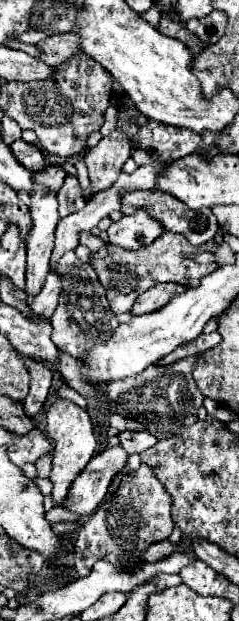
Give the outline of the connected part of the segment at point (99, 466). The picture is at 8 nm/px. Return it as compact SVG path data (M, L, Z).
M107 446L103 452L99 452L73 482L65 508L81 516L93 514L99 502L105 498L111 480L125 468L127 458L129 456L119 446Z

